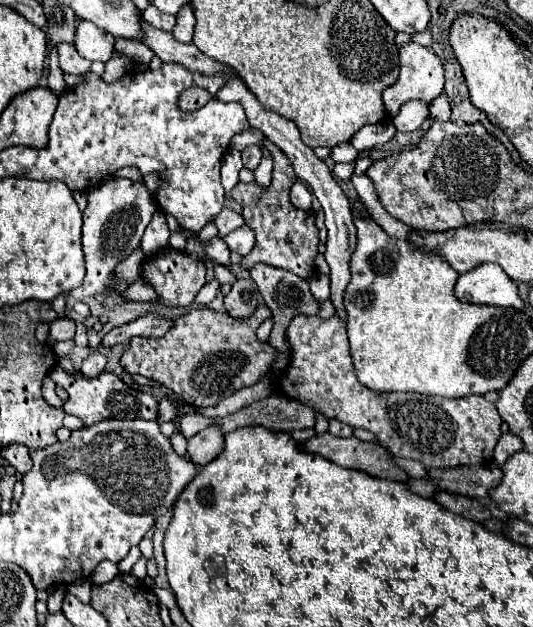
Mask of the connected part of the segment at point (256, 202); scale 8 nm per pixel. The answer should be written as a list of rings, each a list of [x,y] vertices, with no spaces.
[[[269,140],[263,142],[263,146],[271,152],[271,158],[275,162],[275,170],[273,170],[273,182],[269,188],[261,188],[257,182],[239,182],[233,188],[233,200],[237,204],[241,204],[243,208],[243,218],[245,224],[251,226],[257,234],[257,244],[251,250],[251,254],[247,254],[243,258],[243,266],[251,268],[257,262],[265,262],[283,270],[289,270],[305,280],[309,280],[315,272],[315,256],[317,256],[317,226],[315,226],[315,212],[309,210],[299,210],[291,204],[289,200],[289,188],[297,182],[297,176],[293,172],[293,166],[289,164],[289,158],[277,148],[273,146]]]

